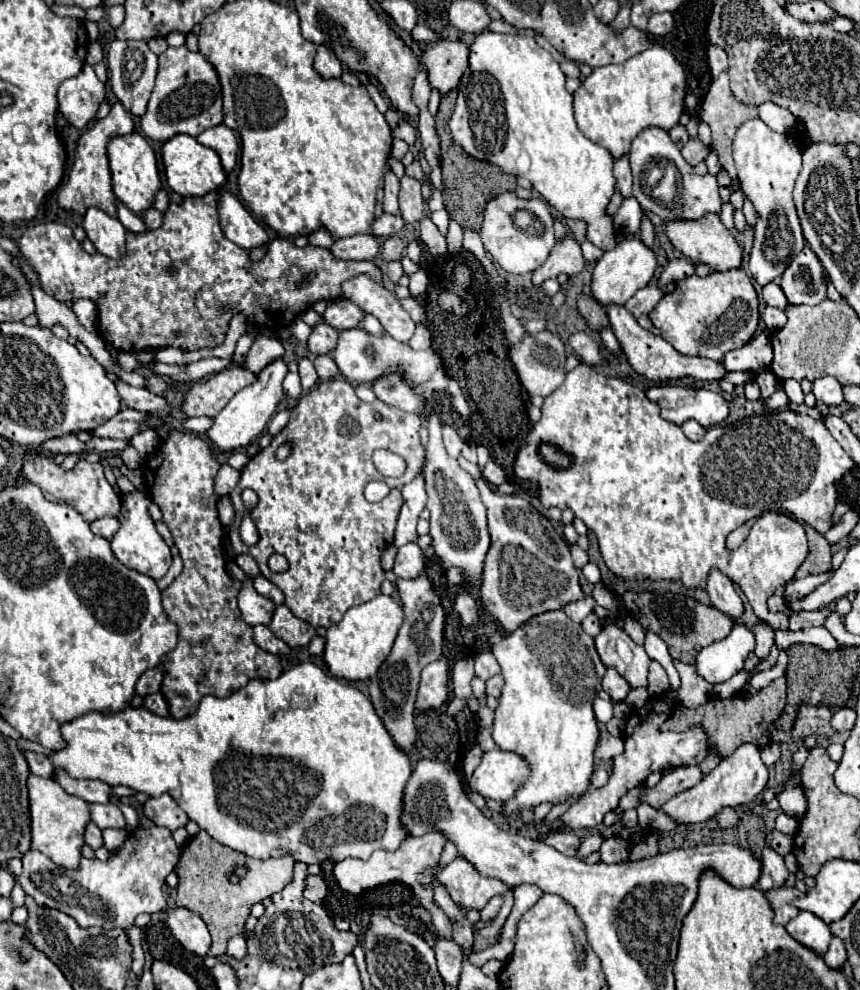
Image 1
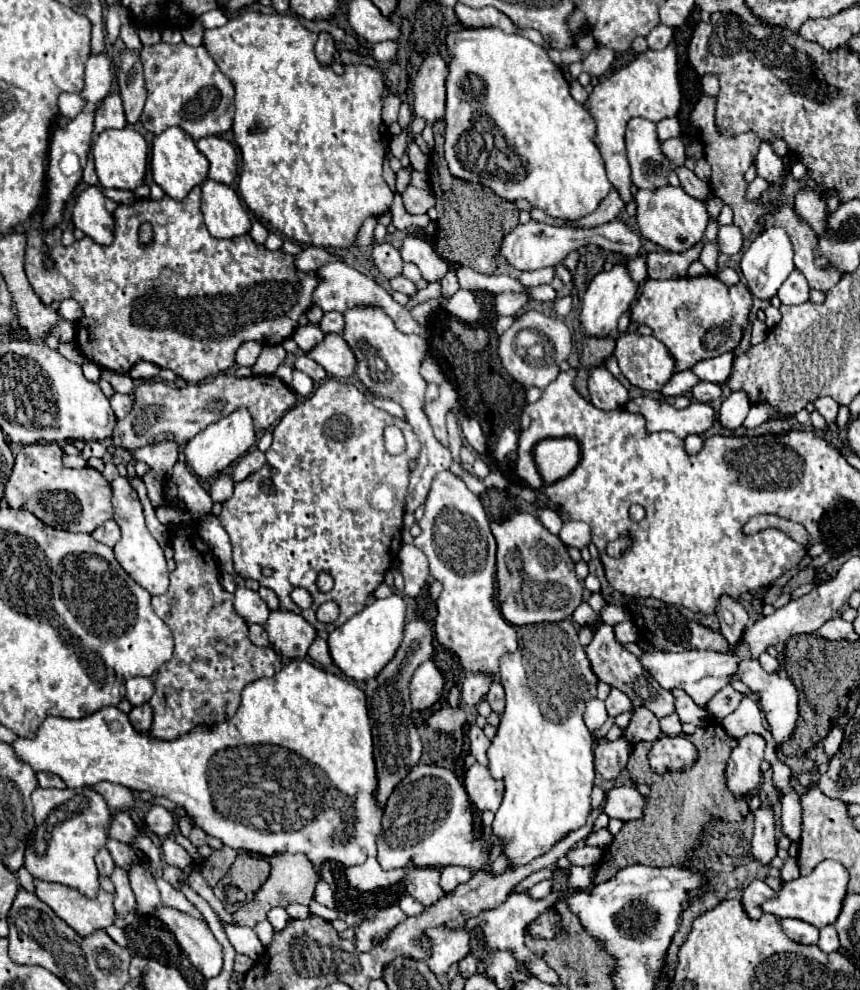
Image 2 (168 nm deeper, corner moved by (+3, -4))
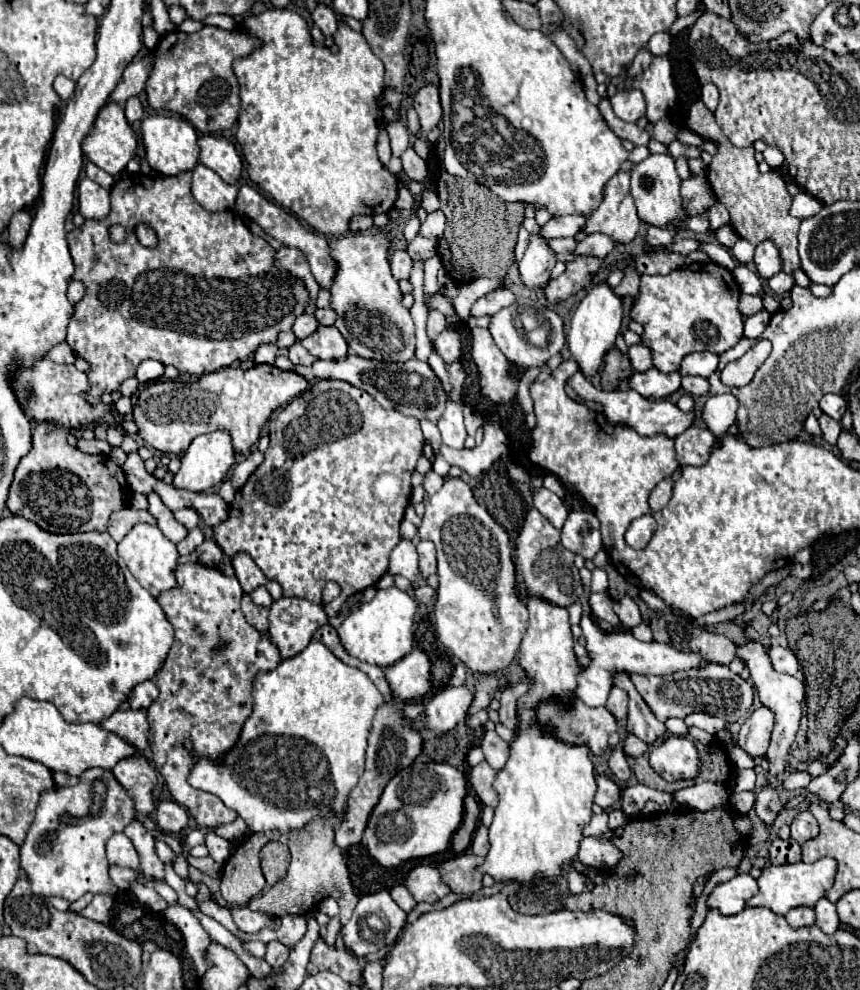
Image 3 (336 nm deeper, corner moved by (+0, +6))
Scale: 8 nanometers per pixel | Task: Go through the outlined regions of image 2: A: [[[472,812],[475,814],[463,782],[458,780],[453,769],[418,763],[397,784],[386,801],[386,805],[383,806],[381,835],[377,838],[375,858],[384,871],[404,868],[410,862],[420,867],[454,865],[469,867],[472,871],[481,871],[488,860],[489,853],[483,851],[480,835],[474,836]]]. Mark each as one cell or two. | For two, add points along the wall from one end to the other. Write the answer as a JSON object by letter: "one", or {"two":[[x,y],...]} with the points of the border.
{"A":"one"}

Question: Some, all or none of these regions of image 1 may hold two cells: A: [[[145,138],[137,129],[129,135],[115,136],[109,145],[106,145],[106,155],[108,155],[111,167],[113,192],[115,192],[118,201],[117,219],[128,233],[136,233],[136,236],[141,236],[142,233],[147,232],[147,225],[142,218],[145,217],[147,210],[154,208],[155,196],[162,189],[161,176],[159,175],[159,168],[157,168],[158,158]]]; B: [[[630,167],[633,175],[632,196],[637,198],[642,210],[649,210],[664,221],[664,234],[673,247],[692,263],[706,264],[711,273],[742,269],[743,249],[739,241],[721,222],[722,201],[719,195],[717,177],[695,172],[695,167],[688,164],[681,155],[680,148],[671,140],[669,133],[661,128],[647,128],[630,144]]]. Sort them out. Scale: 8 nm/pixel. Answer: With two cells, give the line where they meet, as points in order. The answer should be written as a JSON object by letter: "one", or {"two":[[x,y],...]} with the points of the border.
{"A":{"two":[[118,202],[121,201],[141,219]]},"B":{"two":[[718,215],[709,212],[699,219],[664,221]]}}

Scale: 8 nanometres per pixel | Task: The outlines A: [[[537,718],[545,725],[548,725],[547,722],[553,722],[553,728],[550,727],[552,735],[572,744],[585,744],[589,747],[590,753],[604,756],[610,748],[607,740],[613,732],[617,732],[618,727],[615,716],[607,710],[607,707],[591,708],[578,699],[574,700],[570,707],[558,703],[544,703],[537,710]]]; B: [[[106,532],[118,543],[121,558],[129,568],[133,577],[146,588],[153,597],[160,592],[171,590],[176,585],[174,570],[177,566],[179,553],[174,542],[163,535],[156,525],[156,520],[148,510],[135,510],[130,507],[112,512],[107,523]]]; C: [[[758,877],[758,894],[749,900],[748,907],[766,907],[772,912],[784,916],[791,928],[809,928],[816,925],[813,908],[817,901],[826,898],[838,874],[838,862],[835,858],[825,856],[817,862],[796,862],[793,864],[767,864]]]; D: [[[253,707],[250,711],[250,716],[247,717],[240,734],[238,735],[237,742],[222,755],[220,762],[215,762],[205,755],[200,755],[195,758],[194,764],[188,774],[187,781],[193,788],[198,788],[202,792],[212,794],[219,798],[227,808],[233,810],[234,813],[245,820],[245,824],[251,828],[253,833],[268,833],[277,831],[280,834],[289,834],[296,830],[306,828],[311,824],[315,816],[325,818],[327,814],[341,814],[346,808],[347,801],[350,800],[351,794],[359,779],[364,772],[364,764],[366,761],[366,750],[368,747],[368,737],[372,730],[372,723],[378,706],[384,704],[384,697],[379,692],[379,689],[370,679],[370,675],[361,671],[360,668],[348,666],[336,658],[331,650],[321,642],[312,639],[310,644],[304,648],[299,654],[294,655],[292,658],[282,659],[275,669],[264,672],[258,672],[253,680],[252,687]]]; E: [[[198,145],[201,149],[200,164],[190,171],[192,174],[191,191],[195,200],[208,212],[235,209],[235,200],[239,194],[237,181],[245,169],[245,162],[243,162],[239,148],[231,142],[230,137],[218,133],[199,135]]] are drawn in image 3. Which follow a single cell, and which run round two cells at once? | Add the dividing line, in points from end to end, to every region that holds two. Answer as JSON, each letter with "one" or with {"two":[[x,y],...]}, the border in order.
{"A":"one","B":{"two":[[155,525],[146,521],[139,521],[117,542]]},"C":{"two":[[812,908],[801,905],[789,909],[784,915]]},"D":"one","E":{"two":[[200,163],[212,169],[228,183],[237,185]]}}

